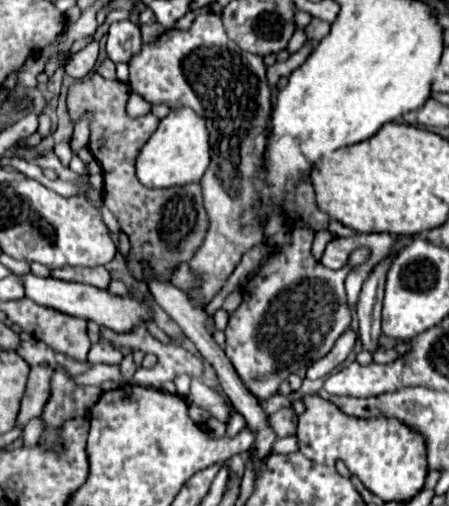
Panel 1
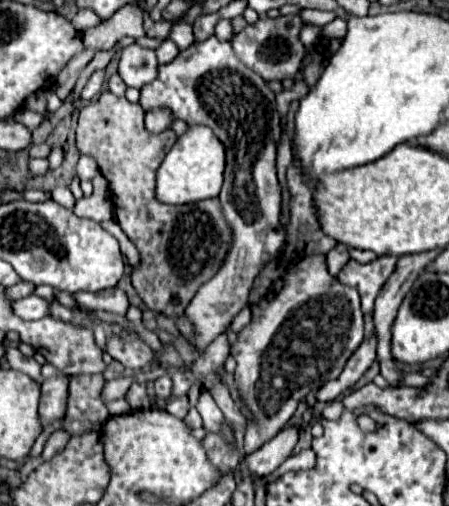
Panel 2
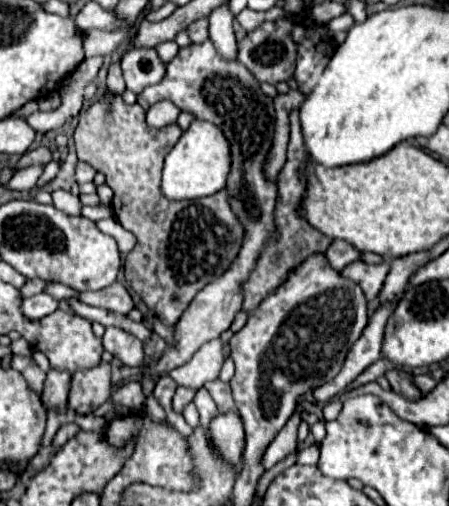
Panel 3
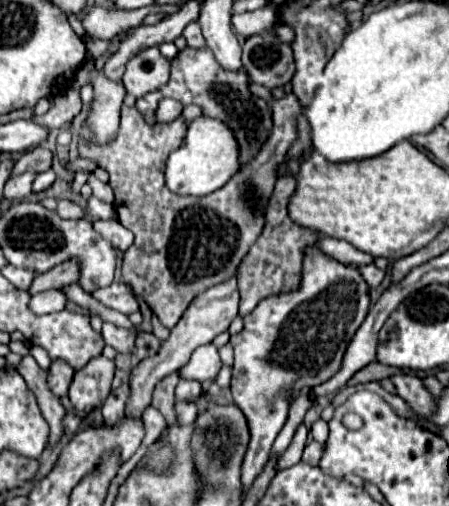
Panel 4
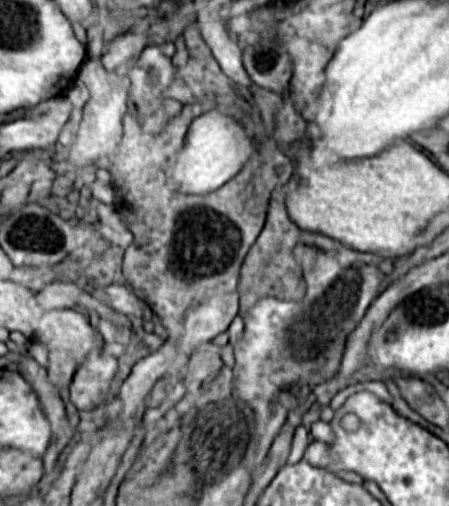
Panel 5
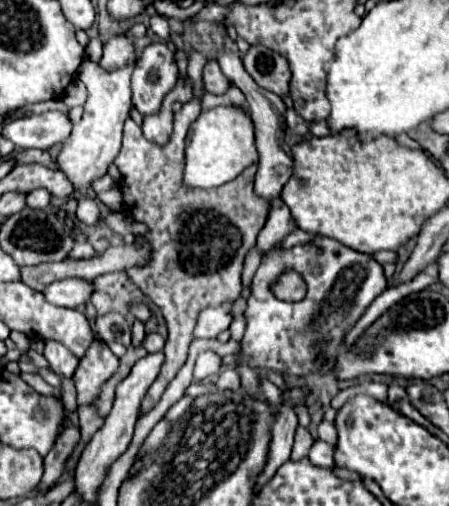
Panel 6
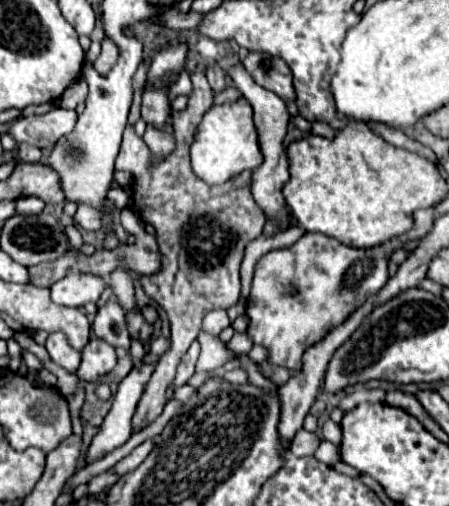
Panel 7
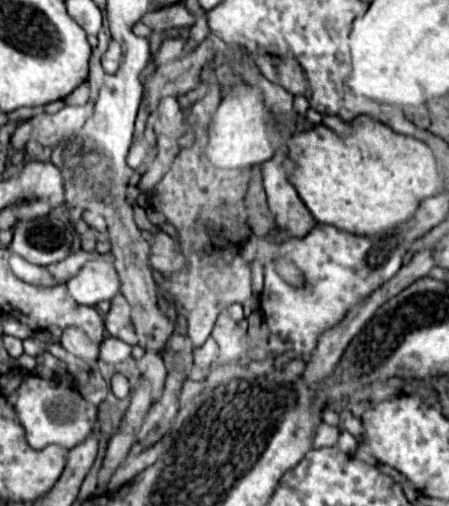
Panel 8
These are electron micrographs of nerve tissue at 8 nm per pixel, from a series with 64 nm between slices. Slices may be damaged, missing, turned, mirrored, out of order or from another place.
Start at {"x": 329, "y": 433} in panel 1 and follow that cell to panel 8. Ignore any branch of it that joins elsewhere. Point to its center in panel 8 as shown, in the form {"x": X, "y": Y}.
{"x": 414, "y": 433}

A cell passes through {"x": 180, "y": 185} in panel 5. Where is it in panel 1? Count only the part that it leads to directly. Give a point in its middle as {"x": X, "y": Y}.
{"x": 178, "y": 153}

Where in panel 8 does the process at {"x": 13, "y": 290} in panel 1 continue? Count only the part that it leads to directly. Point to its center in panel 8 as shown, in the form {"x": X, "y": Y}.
{"x": 98, "y": 281}

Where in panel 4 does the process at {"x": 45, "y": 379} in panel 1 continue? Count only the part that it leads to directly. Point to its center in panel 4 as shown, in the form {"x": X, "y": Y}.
{"x": 60, "y": 375}

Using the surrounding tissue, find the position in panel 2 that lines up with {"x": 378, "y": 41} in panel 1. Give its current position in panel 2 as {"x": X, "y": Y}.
{"x": 391, "y": 63}

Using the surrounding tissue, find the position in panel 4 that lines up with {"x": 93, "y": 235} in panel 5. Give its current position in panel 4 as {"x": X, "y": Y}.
{"x": 93, "y": 235}

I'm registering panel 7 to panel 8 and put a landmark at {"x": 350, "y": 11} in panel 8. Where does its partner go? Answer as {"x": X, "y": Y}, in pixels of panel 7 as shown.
{"x": 344, "y": 20}

